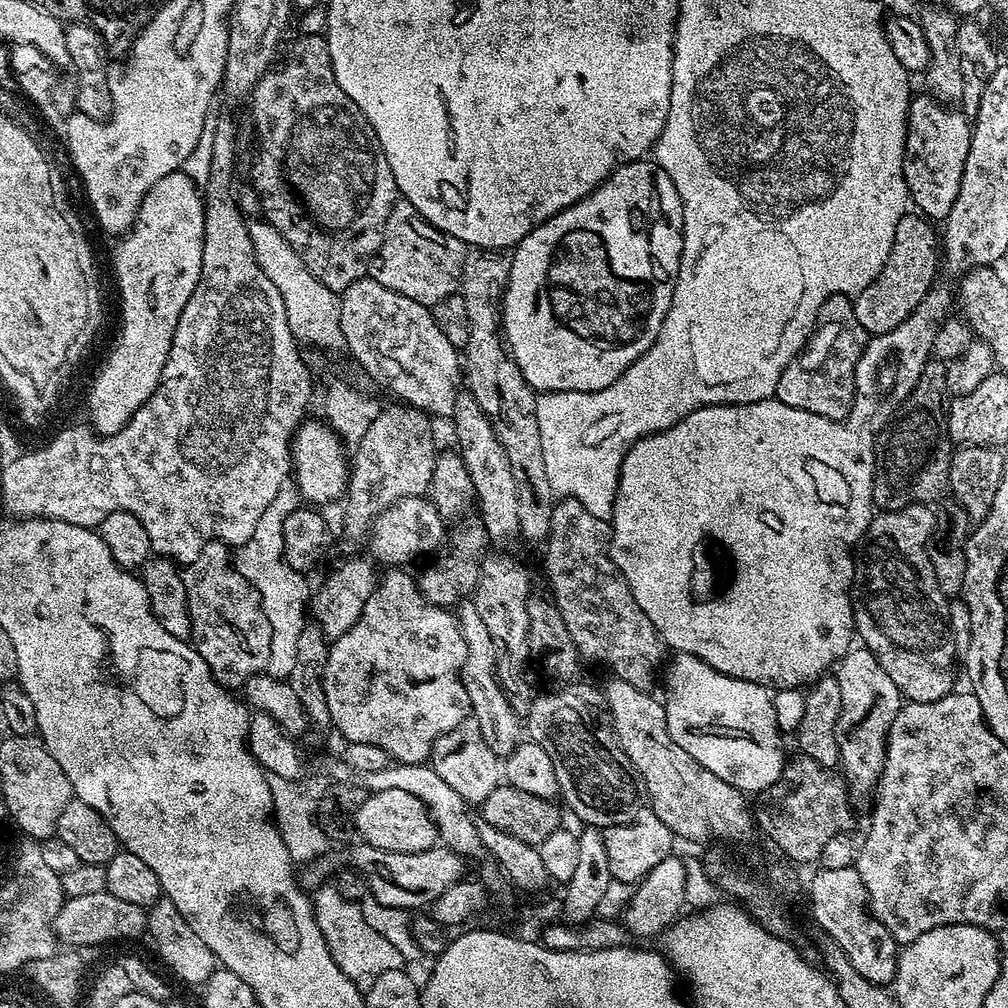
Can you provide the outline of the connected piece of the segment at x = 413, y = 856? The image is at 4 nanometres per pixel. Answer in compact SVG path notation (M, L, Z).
M363 842L357 845L352 852L352 860L356 863L353 864L355 871L363 875L369 893L384 906L407 910L427 909L438 898L442 898L446 890L465 879L465 857L443 846L437 846L428 852L390 852Z

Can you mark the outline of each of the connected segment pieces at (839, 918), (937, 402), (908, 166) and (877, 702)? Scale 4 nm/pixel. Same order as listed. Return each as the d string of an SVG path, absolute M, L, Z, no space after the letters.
M856 867L830 870L820 868L812 876L812 885L807 885L806 896L812 903L812 916L818 927L824 931L827 939L838 942L842 950L846 950L846 958L850 958L850 966L862 974L870 982L888 986L896 979L896 958L898 945L895 938L878 922L868 907L866 886L862 886L862 878Z
M933 358L922 370L922 378L914 386L912 393L904 399L899 412L890 423L880 431L876 440L876 461L872 479L872 503L880 512L902 510L911 504L928 504L945 494L948 488L951 458L954 445L948 438L948 409L946 407L946 367L941 361Z
M927 94L911 97L902 170L911 203L913 200L925 217L942 222L950 214L950 206L954 206L954 198L958 198L958 186L962 186L962 170L966 166L971 137L972 125L963 111L940 104Z
M863 646L849 648L835 665L834 675L838 687L842 689L842 710L838 714L836 727L839 767L848 785L849 800L857 809L867 809L876 785L880 783L884 759L888 753L888 731L898 714L902 697L890 674L882 670L882 662L878 662L878 658L874 658L874 654L870 654L870 650Z

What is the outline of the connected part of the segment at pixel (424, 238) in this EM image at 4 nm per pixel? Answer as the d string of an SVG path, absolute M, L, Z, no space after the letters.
M437 228L426 233L404 232L404 236L400 236L400 244L412 244L412 236L420 236L420 244L428 244L428 256L412 256L412 252L400 252L400 256L392 256L392 248L388 248L388 252L379 252L378 258L373 259L371 275L382 286L429 306L442 302L447 296L457 295L466 245Z

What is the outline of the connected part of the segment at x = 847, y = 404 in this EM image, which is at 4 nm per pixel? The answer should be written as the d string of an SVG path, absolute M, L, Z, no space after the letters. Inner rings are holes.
M847 296L826 298L816 323L819 327L812 333L806 347L780 371L775 399L822 418L845 420L856 397L858 358L862 358L870 333L856 320L853 301Z

